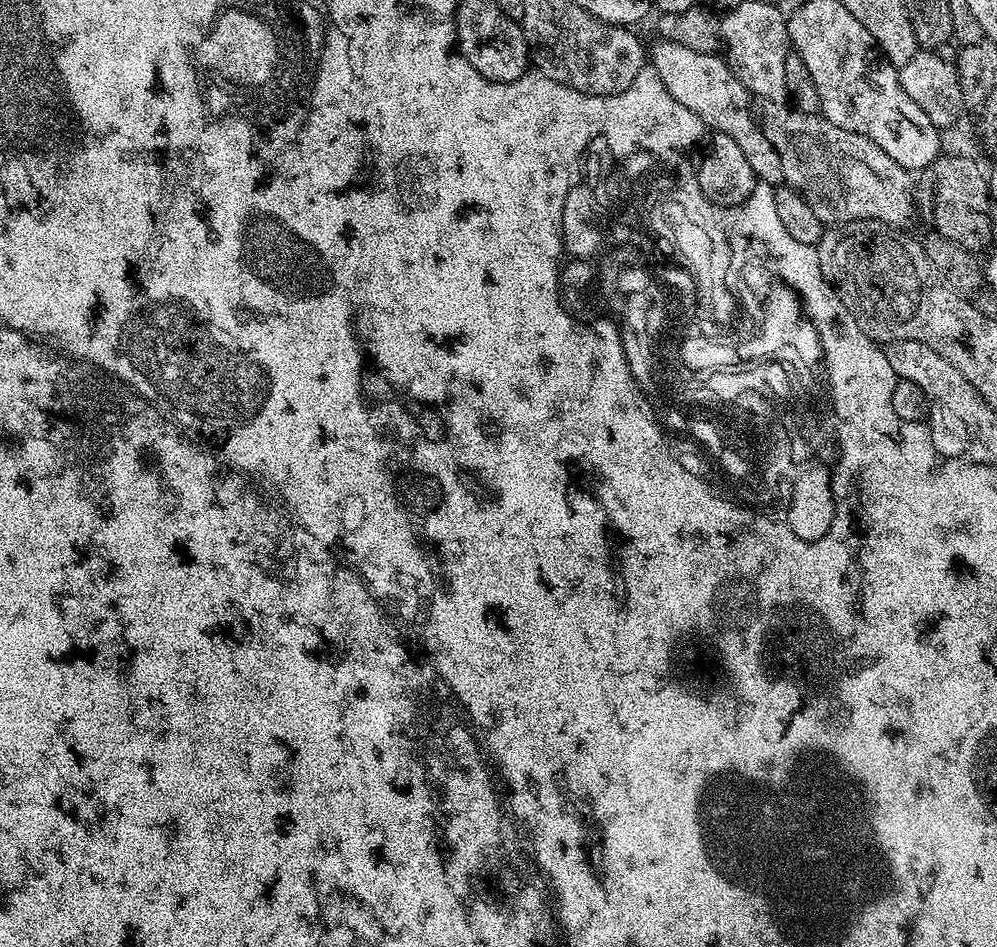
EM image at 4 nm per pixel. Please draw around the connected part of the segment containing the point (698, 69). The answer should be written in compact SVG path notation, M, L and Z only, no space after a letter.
M657 39L655 43L650 48L650 68L655 72L656 79L666 86L667 95L675 103L686 106L688 112L694 113L701 125L709 124L707 127L713 132L730 134L730 138L738 142L742 155L750 161L750 170L754 170L757 181L764 183L765 180L771 186L779 185L784 175L778 150L770 146L757 117L752 117L753 101L748 88L742 86L728 61L710 52L686 50L686 46L678 46L678 42Z

